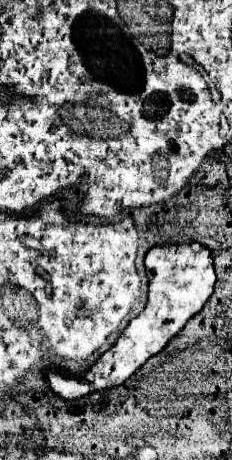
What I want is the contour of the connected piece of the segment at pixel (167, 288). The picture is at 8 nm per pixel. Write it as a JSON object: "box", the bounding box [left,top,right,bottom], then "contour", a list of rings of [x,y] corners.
{"box":[47,242,215,400],"contour":[[[193,242],[193,244],[171,244],[171,246],[153,246],[145,256],[145,268],[149,276],[149,300],[145,310],[129,322],[129,326],[121,332],[119,340],[113,348],[99,356],[99,360],[79,378],[65,378],[57,370],[47,372],[49,386],[65,400],[83,398],[95,390],[105,390],[111,386],[123,384],[129,376],[133,376],[151,356],[159,354],[165,344],[177,336],[183,326],[205,306],[205,302],[213,294],[215,286],[215,270],[211,252]]]}

